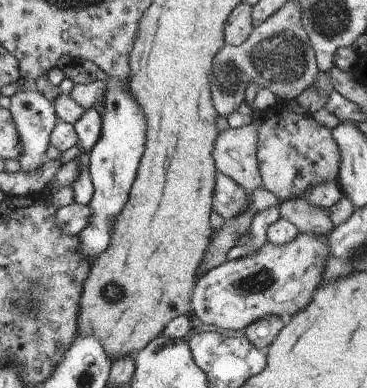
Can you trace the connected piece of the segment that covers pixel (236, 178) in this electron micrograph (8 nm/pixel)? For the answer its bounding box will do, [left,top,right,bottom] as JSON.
[211,112,262,194]

